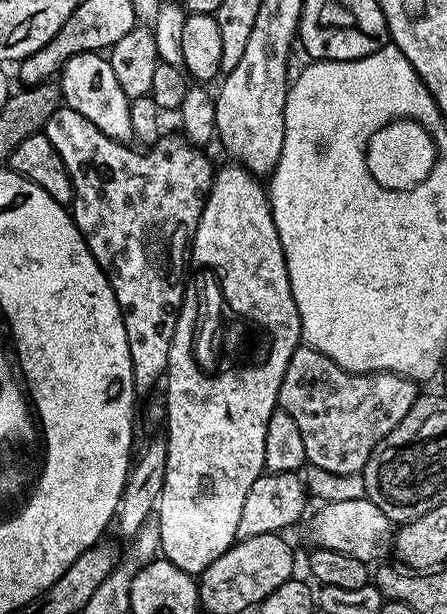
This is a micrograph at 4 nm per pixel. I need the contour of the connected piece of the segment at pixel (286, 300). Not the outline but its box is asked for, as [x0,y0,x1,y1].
[156,163,303,575]

